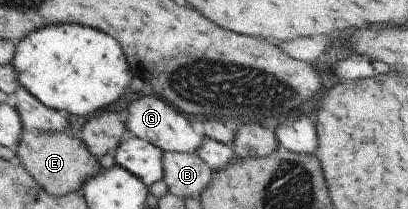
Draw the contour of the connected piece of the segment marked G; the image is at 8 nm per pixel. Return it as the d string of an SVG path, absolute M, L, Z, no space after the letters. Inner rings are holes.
M141 96L139 100L130 102L123 116L126 119L129 135L149 140L165 153L178 151L186 154L199 154L199 146L203 143L204 137L200 127L190 123L186 115L182 115L162 97Z

